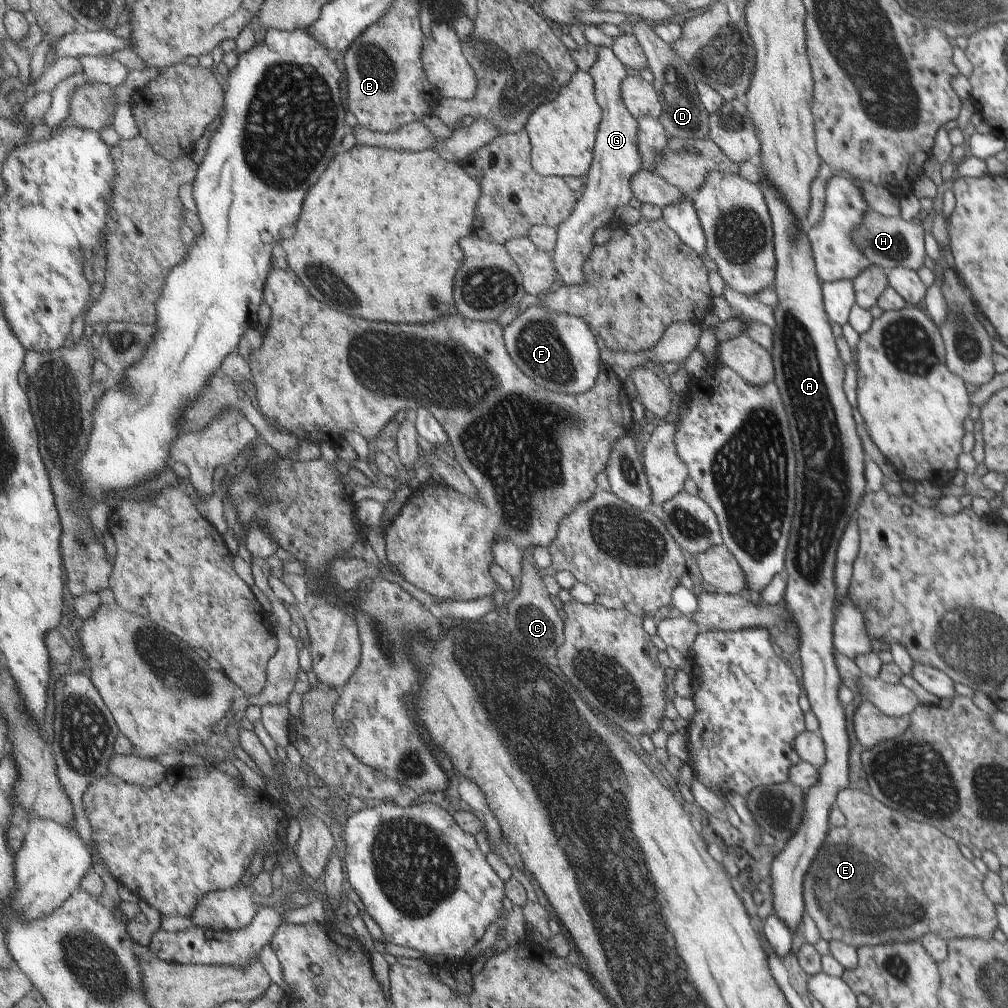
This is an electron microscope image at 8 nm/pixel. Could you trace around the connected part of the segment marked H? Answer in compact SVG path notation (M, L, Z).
M870 207L864 210L858 226L852 226L850 241L861 251L861 254L870 262L884 270L893 267L907 267L916 271L923 266L923 229L901 217L884 217Z

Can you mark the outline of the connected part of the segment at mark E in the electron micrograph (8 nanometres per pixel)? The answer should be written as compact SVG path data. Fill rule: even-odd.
M847 788L840 790L835 800L838 809L845 817L845 824L842 827L833 827L831 832L827 834L826 842L823 843L823 846L818 850L817 856L815 856L804 878L807 912L813 922L817 923L823 939L839 939L840 941L848 942L853 948L857 948L858 946L878 945L891 941L921 942L926 933L937 933L946 941L959 937L988 939L992 936L992 932L995 930L998 920L995 920L996 912L993 912L993 903L987 899L987 896L983 893L983 890L981 890L981 878L983 878L983 876L981 876L981 872L975 870L975 866L973 866L969 860L965 860L965 858L959 854L957 844L955 844L954 840L949 842L948 836L939 832L938 828L930 824L921 824L921 822L912 821L907 815L902 815L891 807L886 807L884 804L881 804L875 797L871 796L871 794ZM866 824L871 826L871 830L873 830L873 834L875 834L875 836L873 836L875 842L865 841L865 830L869 830L869 828L866 828Z

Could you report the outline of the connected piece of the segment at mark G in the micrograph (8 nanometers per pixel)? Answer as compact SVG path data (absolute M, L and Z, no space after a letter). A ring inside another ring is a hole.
M599 45L597 46L596 53L597 58L590 66L588 73L591 74L591 78L593 78L594 97L599 108L601 108L601 124L598 124L598 129L596 130L596 139L592 150L592 163L589 167L589 172L587 172L587 181L582 190L581 197L578 200L578 204L575 205L574 212L570 214L570 217L565 222L562 222L561 226L555 228L556 245L553 252L551 252L554 269L557 271L558 284L573 286L577 286L587 280L587 275L586 278L583 279L582 264L588 259L592 251L593 245L591 243L591 237L593 232L595 232L597 228L606 226L613 220L614 209L616 207L627 205L632 194L628 185L630 176L633 176L633 173L643 168L640 151L638 151L637 148L638 134L636 120L630 115L628 107L625 106L620 99L619 87L620 82L626 77L625 67L608 47Z

